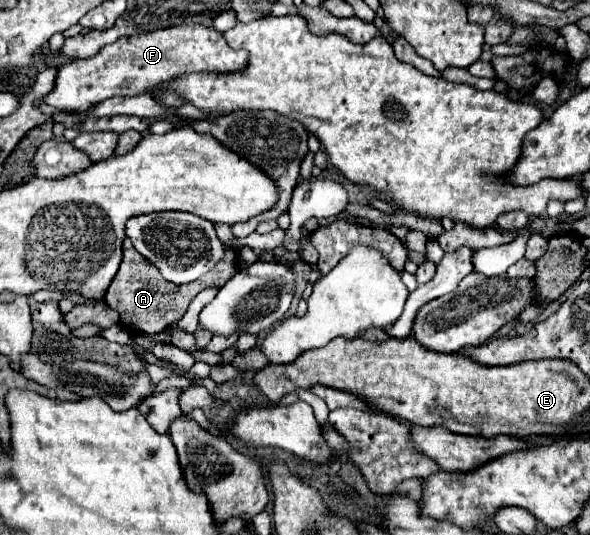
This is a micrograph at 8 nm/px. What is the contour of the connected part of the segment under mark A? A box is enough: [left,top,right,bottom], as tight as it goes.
[105,238,239,334]

